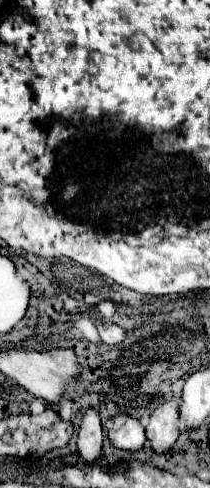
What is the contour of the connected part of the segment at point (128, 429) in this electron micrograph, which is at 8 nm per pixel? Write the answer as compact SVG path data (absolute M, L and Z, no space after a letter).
M115 415L109 423L107 431L109 441L125 451L139 451L145 443L145 429L139 423L139 419L131 415Z

